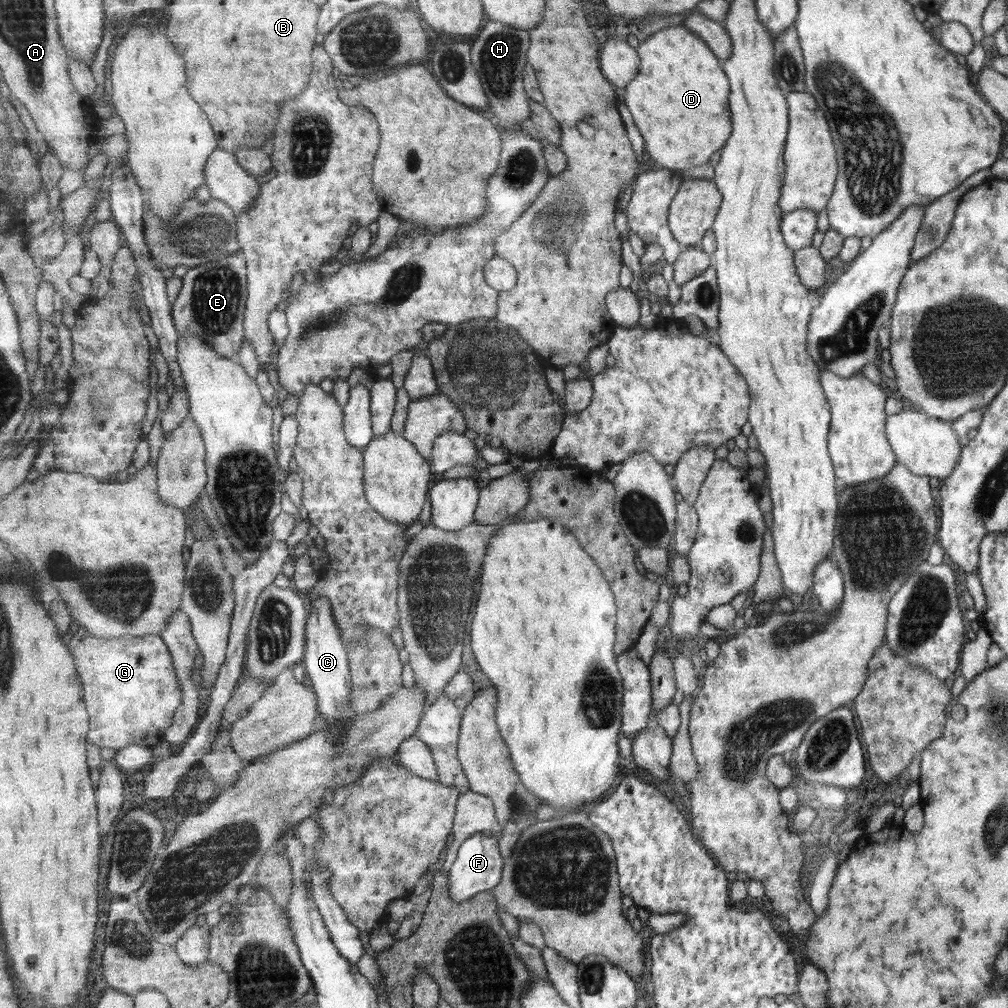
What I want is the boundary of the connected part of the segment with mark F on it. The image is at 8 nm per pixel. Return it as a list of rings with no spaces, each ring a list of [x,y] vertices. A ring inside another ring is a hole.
[[[473,833],[461,844],[455,862],[449,866],[449,893],[451,901],[465,903],[475,894],[492,891],[501,882],[504,858],[500,852],[500,840],[490,833]]]

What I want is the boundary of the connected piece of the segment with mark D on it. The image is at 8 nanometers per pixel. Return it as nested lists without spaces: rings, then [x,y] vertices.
[[[681,24],[664,28],[644,40],[638,47],[642,58],[641,74],[625,88],[622,101],[627,106],[636,127],[643,132],[644,149],[662,167],[682,173],[689,168],[705,164],[715,150],[725,145],[731,132],[730,114],[727,106],[727,79],[719,68],[711,49],[699,34]]]

